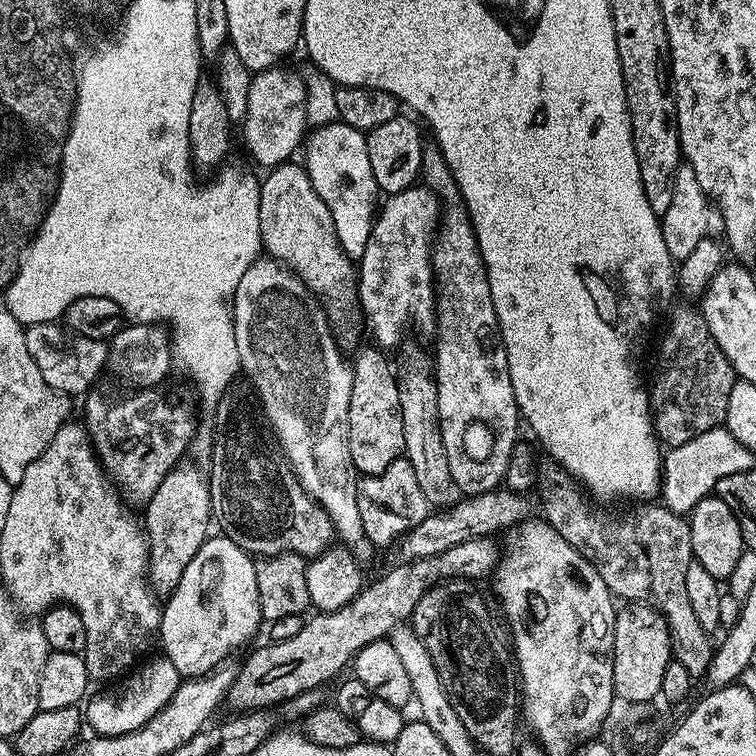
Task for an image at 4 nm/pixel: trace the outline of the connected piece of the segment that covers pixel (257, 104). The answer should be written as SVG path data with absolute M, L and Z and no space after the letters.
M273 66L253 75L249 97L246 98L246 114L242 121L244 142L248 152L264 167L271 170L278 164L293 159L292 151L301 147L306 136L308 115L304 109L306 90L299 71Z

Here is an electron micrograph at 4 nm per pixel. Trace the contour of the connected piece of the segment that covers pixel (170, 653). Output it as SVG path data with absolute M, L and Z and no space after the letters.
M209 535L182 570L178 586L163 601L158 644L181 677L203 676L225 663L235 648L246 643L262 625L258 602L256 560L230 537Z

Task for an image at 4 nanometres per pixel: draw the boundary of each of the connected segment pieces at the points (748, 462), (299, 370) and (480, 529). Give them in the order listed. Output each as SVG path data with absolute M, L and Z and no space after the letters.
M721 426L690 438L690 442L669 447L662 456L662 479L658 487L665 508L681 514L691 513L692 507L715 489L717 482L726 474L741 472L753 467L753 449L740 444Z
M261 258L250 265L246 274L242 274L231 310L234 342L238 342L238 358L243 375L248 375L247 383L256 393L268 427L276 433L276 440L288 460L289 468L303 488L322 506L322 510L328 512L332 531L339 541L351 548L357 560L367 561L367 556L374 551L374 545L364 532L362 514L358 514L357 481L352 480L354 469L348 441L352 366L347 359L344 361L345 353L338 343L337 333L323 303L291 268L281 261Z
M509 488L492 489L484 493L473 493L459 497L455 504L449 505L446 509L429 513L428 517L419 523L418 526L411 528L404 534L400 542L404 554L402 556L405 559L428 557L444 552L447 548L452 547L454 543L460 543L463 539L496 534L496 531L508 523L508 525L514 526L531 515L528 498L527 495L515 492Z

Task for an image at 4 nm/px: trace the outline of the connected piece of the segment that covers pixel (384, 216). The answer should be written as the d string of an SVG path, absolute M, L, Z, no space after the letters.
M413 186L402 190L401 192L391 193L387 197L388 200L383 201L382 207L379 209L378 215L373 219L372 229L370 230L370 238L366 242L366 250L358 257L358 295L360 298L360 312L362 313L363 319L366 321L366 328L372 331L372 336L377 345L381 349L389 350L396 344L396 316L400 320L404 320L408 315L412 315L412 320L421 328L422 331L431 333L434 328L434 321L437 317L436 310L436 286L434 283L434 277L432 275L432 245L434 240L434 233L439 225L440 217L442 215L442 201L436 193L429 190L427 186Z

